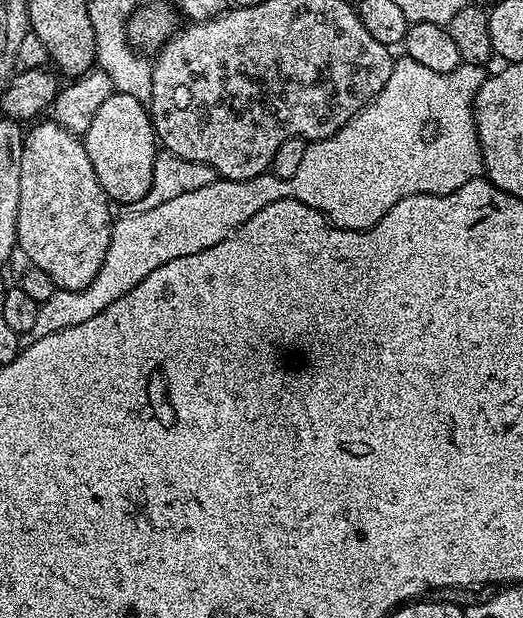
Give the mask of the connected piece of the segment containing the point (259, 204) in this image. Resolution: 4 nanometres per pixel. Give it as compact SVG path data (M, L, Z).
M405 55L399 56L392 67L392 75L388 75L388 83L384 83L384 91L380 91L380 95L376 95L376 99L372 99L372 103L368 103L361 111L352 118L344 127L340 127L340 131L336 131L336 135L325 137L319 141L311 141L307 144L304 151L304 159L300 162L300 168L296 170L296 175L292 175L288 179L280 179L274 176L273 172L267 171L261 173L258 177L252 179L240 179L239 181L227 181L225 179L217 179L212 183L208 183L206 187L197 188L196 191L185 192L176 199L171 199L168 203L162 203L152 210L140 211L139 213L127 212L127 217L122 217L113 222L110 231L110 246L108 247L108 255L104 259L104 263L100 267L100 271L96 275L96 279L92 279L92 283L88 283L88 287L83 289L59 289L55 288L52 299L41 302L36 311L36 323L32 327L32 331L21 334L20 341L23 346L36 343L36 339L44 339L44 335L52 335L56 331L64 331L68 327L76 327L76 323L85 323L86 320L92 319L92 315L100 315L100 311L104 311L112 303L116 303L116 299L120 299L120 295L128 295L128 291L132 291L132 287L136 287L136 283L140 283L144 279L148 279L148 275L152 271L156 271L156 267L160 267L164 263L168 263L172 259L180 259L180 255L196 255L196 251L204 251L208 247L216 247L216 243L220 243L223 237L233 233L239 229L244 223L248 223L248 219L252 219L252 215L256 215L256 211L268 207L268 203L276 203L285 197L294 197L300 203L304 203L308 207L323 213L336 229L371 229L376 223L380 223L380 219L393 207L396 203L400 203L400 199L404 199L408 195L416 195L417 193L427 193L428 195L448 195L452 191L456 191L460 187L464 187L464 183L473 181L475 177L483 172L482 152L480 151L480 143L478 142L478 128L474 122L474 100L480 91L482 82L488 76L487 70L480 65L467 65L465 63L458 65L454 71L441 73L440 71L428 71L428 67L416 63L410 57Z

